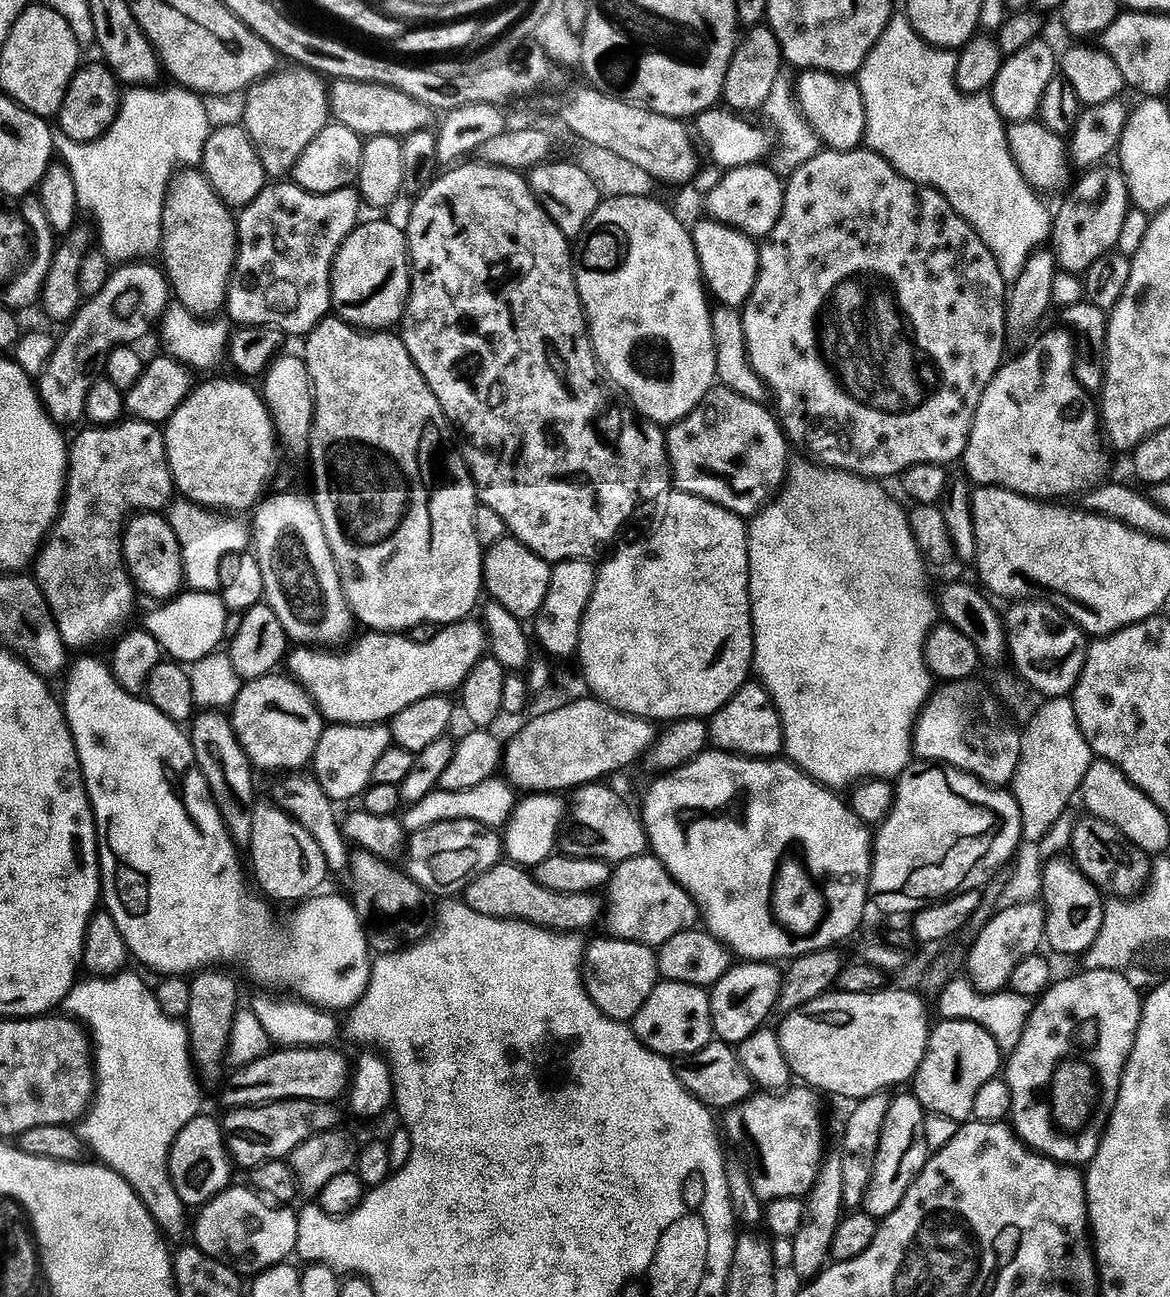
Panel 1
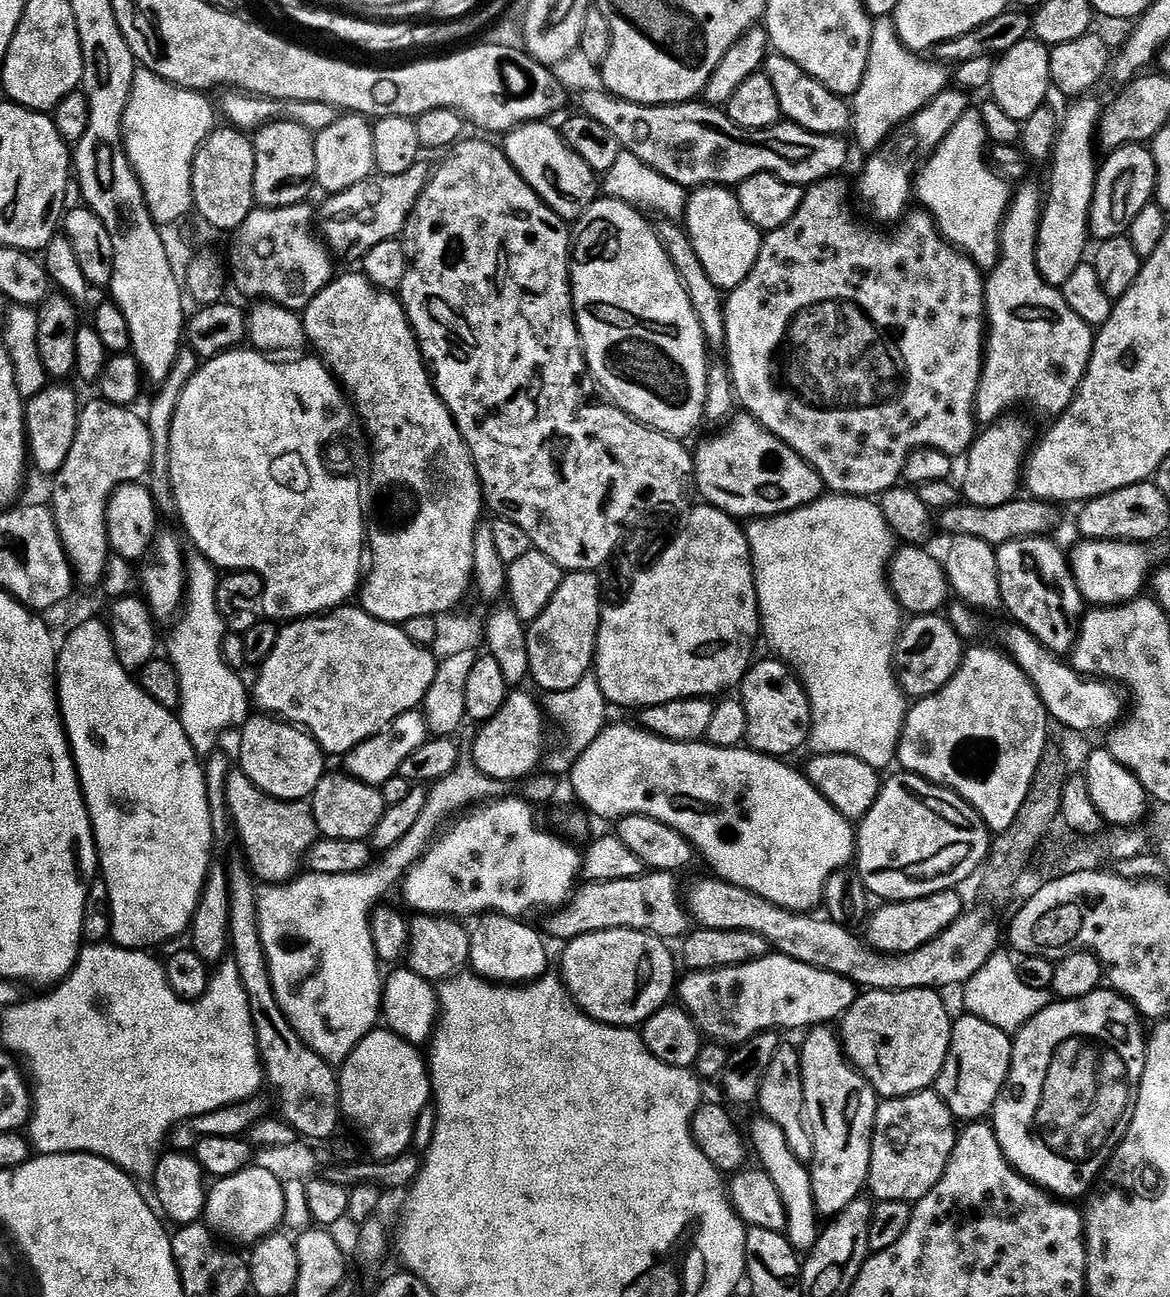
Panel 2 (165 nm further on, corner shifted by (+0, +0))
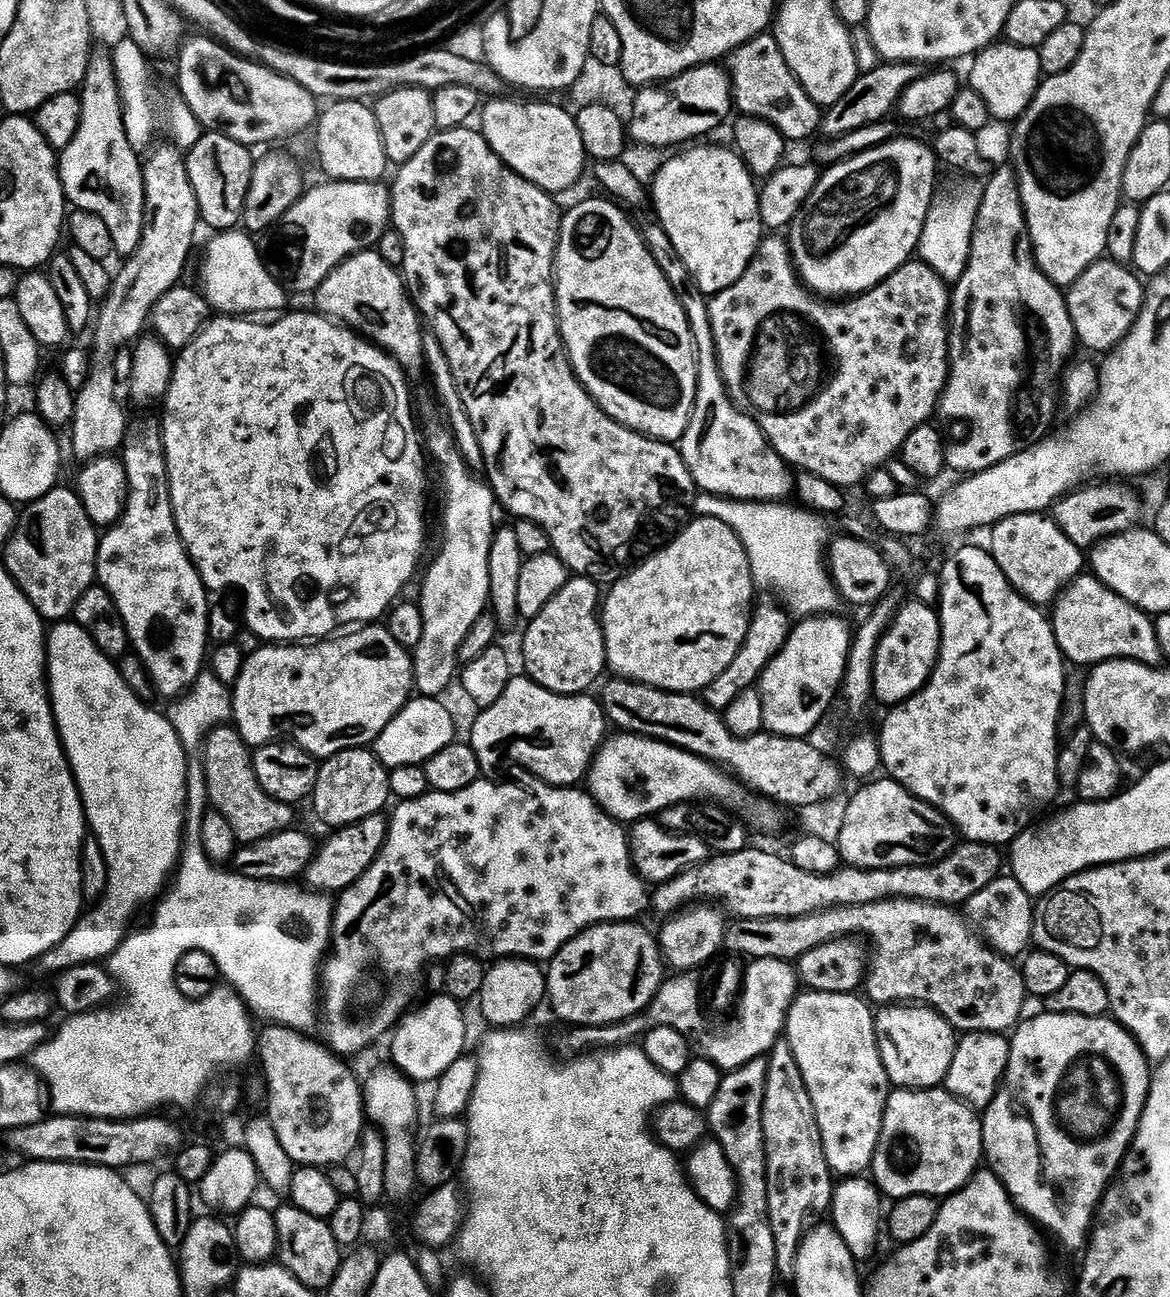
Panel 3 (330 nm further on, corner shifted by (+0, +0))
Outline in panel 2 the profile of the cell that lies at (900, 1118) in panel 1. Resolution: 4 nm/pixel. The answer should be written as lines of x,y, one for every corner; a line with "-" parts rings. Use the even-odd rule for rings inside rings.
936,1091
885,1099
877,1107
876,1124
872,1128
867,1191
872,1191
877,1201
915,1202
930,1194
950,1162
957,1135
958,1121

